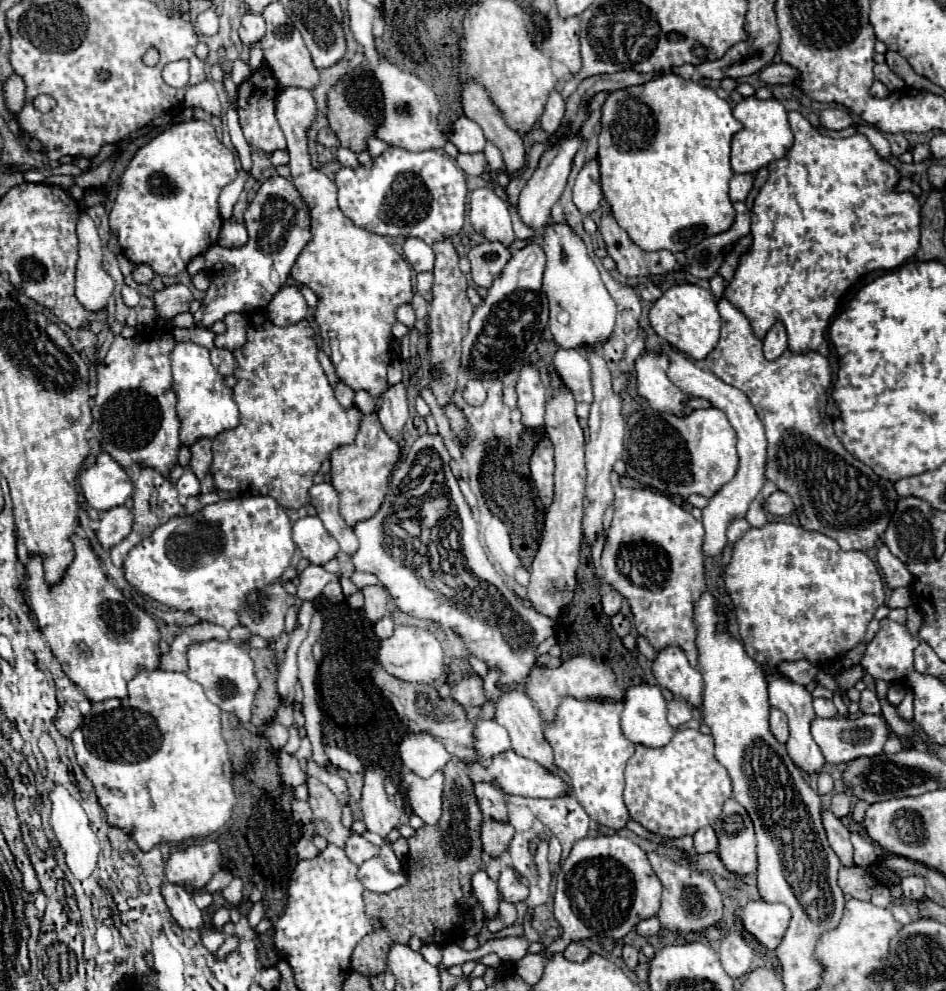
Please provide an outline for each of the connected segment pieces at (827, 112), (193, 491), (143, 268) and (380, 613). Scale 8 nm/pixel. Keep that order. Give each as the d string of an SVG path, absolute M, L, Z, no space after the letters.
M824 109L820 113L820 125L826 127L826 129L846 129L854 123L852 115L848 111L842 111L842 109Z
M190 469L184 471L184 475L178 479L176 487L178 487L178 493L182 497L190 497L190 495L198 495L200 493L200 481Z
M136 265L134 271L132 271L132 277L134 277L136 283L148 285L152 281L152 277L154 277L154 271L148 265Z
M374 585L374 587L364 587L364 589L362 589L362 593L364 593L364 599L366 599L366 605L364 605L366 619L368 619L370 623L376 623L378 619L386 617L388 593L386 593L380 585Z

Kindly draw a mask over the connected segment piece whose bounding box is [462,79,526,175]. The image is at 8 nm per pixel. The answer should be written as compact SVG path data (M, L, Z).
M462 79L462 107L464 115L476 121L482 127L484 137L500 149L506 173L518 173L526 163L526 149L522 137L506 125L502 113L490 101L486 89L476 81Z

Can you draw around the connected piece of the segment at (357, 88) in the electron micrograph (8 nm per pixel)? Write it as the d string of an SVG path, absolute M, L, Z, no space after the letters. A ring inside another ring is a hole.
M362 67L354 73L348 73L342 81L338 81L336 87L330 89L328 107L330 107L328 115L330 129L338 135L340 145L354 153L366 151L366 141L374 135L378 125L382 123L382 109L384 109L382 91L376 77Z

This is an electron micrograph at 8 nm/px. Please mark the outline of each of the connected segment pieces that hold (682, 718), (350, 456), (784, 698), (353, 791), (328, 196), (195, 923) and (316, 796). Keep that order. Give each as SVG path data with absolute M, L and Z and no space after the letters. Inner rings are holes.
M684 699L666 701L666 709L668 709L668 723L672 727L680 727L692 719L692 707Z
M372 413L370 417L362 417L360 431L354 443L334 449L332 485L340 497L340 515L350 527L354 527L358 521L374 517L374 513L380 509L388 491L388 477L398 459L400 459L400 447L382 429L376 413Z
M768 677L768 695L770 695L770 705L782 709L788 717L790 737L786 741L786 749L788 749L790 759L798 765L798 769L802 769L802 773L806 773L806 775L818 773L824 767L826 759L822 757L820 747L814 743L814 739L810 735L810 723L816 719L814 709L812 709L812 695L806 691L804 685L798 685L794 681L788 681L782 677Z
M332 763L326 765L326 771L338 775L338 777L342 777L342 779L346 781L346 785L348 785L348 793L350 793L348 803L350 803L350 807L352 807L354 819L362 819L362 813L360 813L360 791L362 791L362 783L364 783L364 773L356 773L356 775L352 775L352 773L344 771L344 769L334 767Z
M288 87L276 97L276 117L288 141L288 167L312 219L312 241L298 255L292 267L292 277L300 285L308 285L320 297L314 317L324 339L322 351L331 355L336 375L354 391L364 389L378 399L388 385L386 367L390 363L390 329L396 323L396 307L412 301L410 267L386 237L356 227L340 211L334 181L312 167L308 153L308 131L316 119L316 113L316 101L308 89ZM339 353L342 359L336 361Z
M166 883L162 887L162 895L166 899L166 905L170 907L172 911L172 917L176 919L176 923L182 927L182 929L192 929L192 931L200 931L204 929L204 919L202 919L202 913L200 909L194 905L192 897L186 893L186 889L178 887L178 885L172 885L172 883Z
M308 777L308 789L310 789L310 807L314 811L314 817L308 825L304 825L304 835L324 835L326 841L330 841L332 845L344 847L350 831L342 823L340 823L340 801L336 799L336 795L322 785L318 779Z

